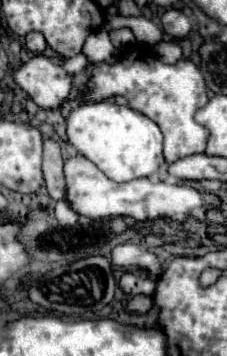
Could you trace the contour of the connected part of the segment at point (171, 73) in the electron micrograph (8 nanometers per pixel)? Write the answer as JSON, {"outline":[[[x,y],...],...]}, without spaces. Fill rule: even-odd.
{"outline":[[[136,45],[120,53],[114,63],[96,63],[86,83],[86,103],[98,103],[116,95],[122,95],[128,101],[128,107],[148,115],[160,127],[164,135],[166,163],[204,153],[208,131],[194,121],[194,113],[208,103],[208,89],[200,69],[190,59],[180,59],[168,65],[152,55],[148,47]]]}

